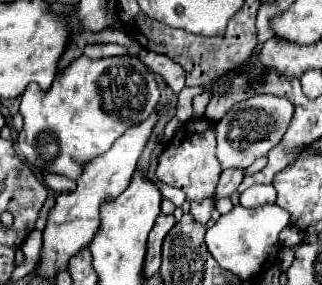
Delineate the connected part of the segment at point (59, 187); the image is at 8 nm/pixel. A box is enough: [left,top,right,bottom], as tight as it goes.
[43,173,75,193]

